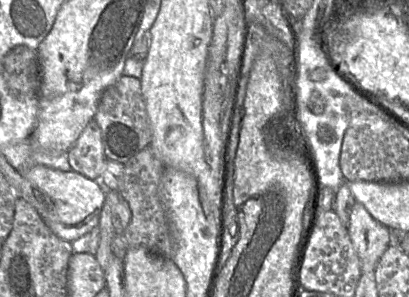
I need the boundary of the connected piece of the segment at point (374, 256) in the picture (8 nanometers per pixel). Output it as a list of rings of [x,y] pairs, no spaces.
[[[355,201],[347,226],[349,237],[360,260],[361,271],[375,271],[376,265],[393,240],[393,232]]]

